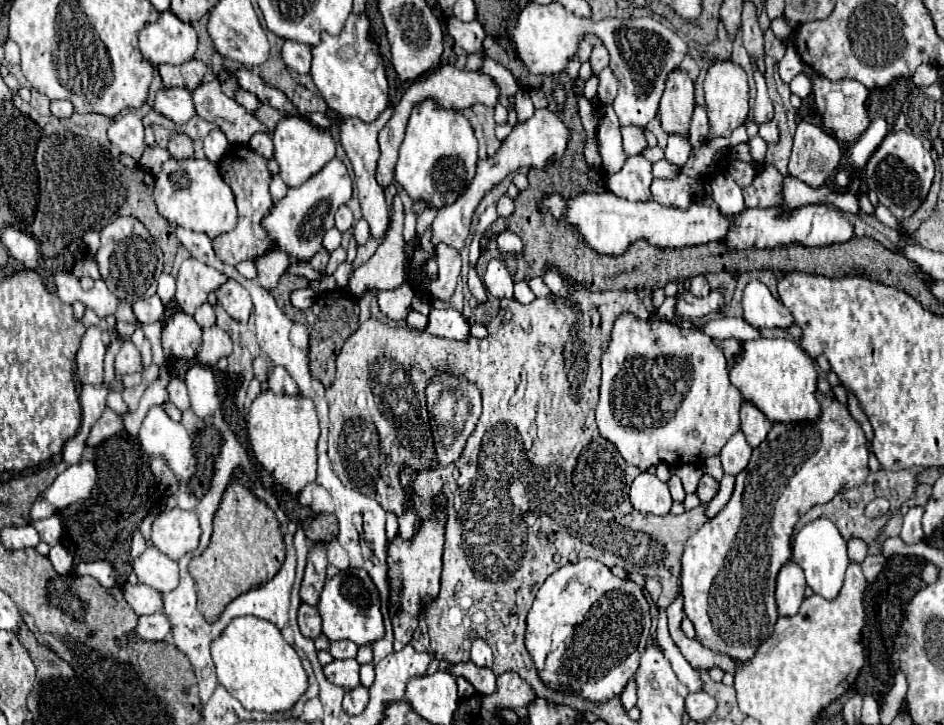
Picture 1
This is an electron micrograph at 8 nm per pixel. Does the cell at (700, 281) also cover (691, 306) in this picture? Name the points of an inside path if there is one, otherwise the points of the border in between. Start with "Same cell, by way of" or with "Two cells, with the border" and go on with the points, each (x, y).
Two cells, with the border (690, 290), (690, 293), (692, 293), (692, 295), (701, 298), (707, 297), (711, 293), (711, 290)

